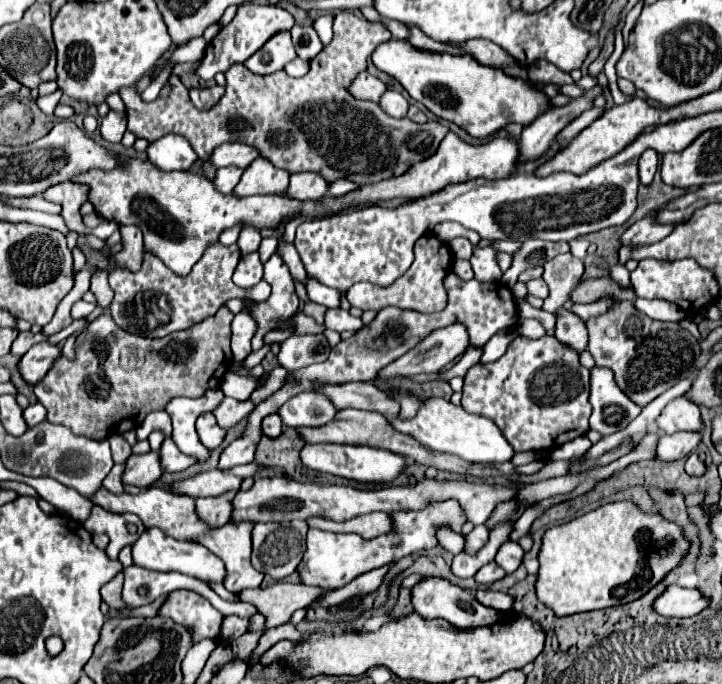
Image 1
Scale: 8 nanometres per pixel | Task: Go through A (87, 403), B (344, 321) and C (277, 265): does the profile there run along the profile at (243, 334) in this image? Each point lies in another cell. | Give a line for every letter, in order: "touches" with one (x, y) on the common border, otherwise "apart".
A: touches (230, 338)
B: apart
C: touches (257, 326)

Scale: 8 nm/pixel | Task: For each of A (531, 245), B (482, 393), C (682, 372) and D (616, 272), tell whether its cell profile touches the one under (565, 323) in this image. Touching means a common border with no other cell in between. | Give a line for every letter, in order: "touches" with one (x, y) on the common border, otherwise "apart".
A: apart
B: touches (564, 343)
C: touches (588, 334)
D: apart

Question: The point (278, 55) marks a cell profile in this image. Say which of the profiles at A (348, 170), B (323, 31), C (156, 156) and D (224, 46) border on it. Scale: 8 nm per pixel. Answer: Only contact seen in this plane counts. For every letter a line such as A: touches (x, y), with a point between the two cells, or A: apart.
A: touches (258, 73)
B: apart
C: apart
D: touches (265, 42)

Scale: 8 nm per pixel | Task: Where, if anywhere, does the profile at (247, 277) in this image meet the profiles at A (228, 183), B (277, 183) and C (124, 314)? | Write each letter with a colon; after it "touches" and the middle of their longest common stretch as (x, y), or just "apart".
A: apart
B: apart
C: touches (238, 285)

